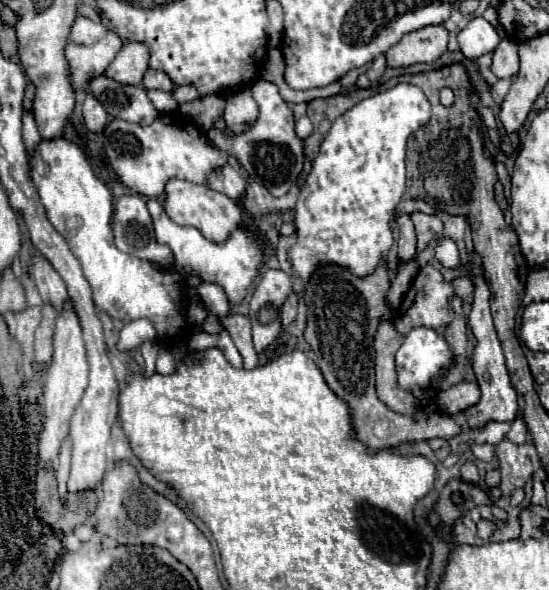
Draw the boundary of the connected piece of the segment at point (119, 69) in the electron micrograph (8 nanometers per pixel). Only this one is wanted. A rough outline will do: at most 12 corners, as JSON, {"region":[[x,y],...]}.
{"region":[[125,42],[105,70],[121,84],[141,84],[149,48]]}

